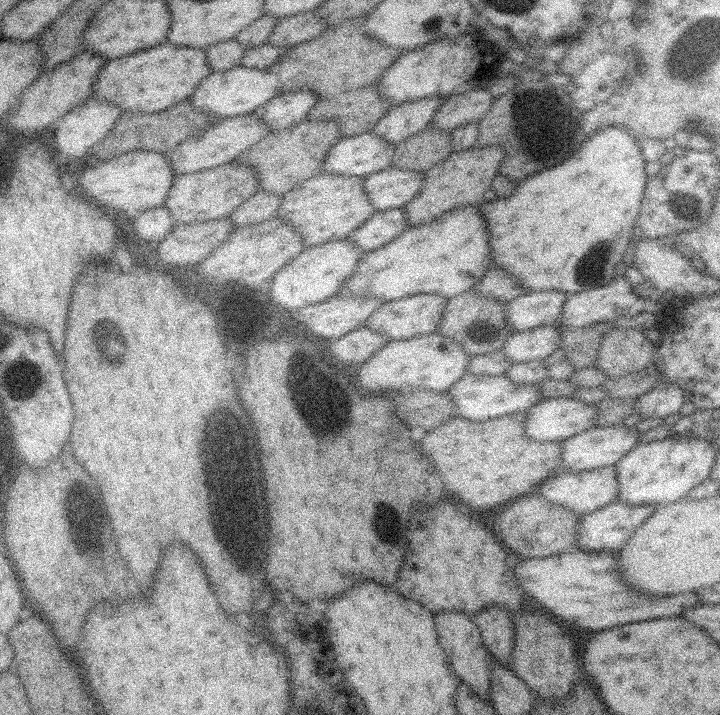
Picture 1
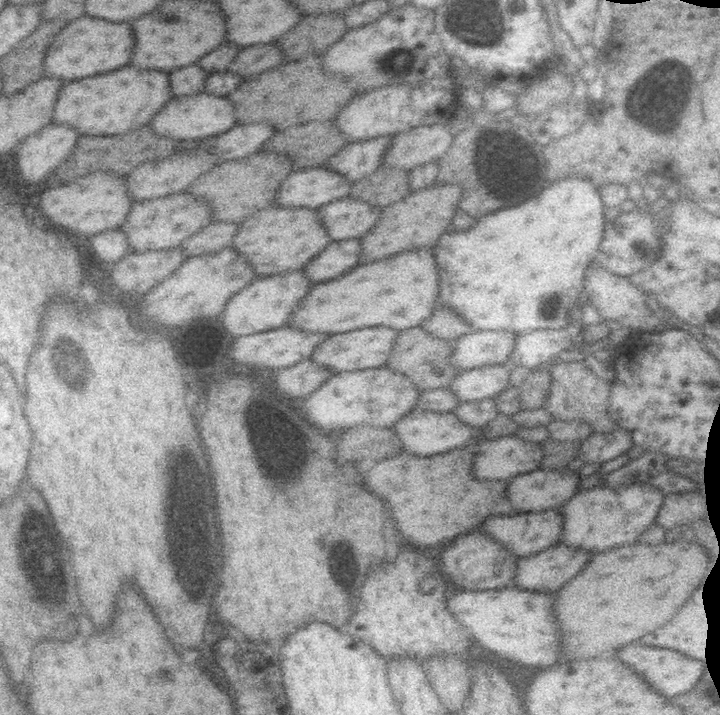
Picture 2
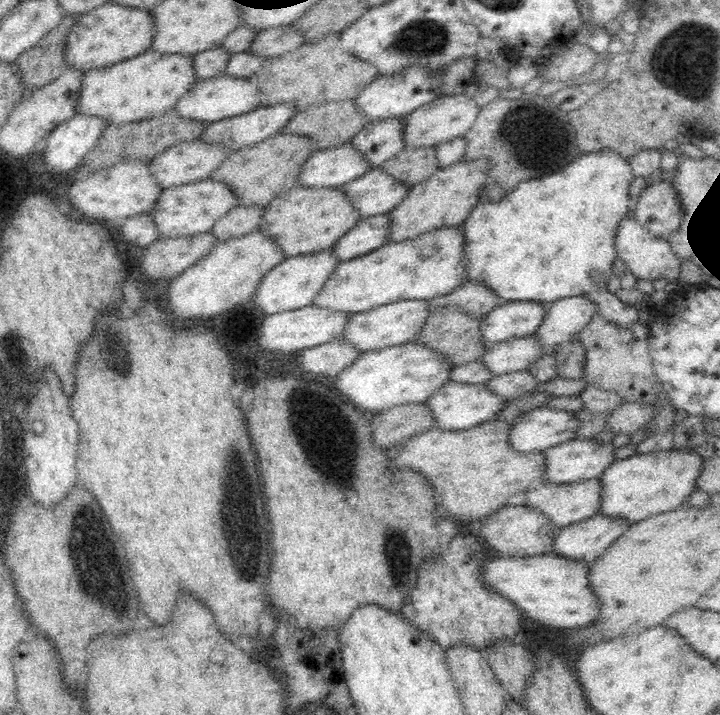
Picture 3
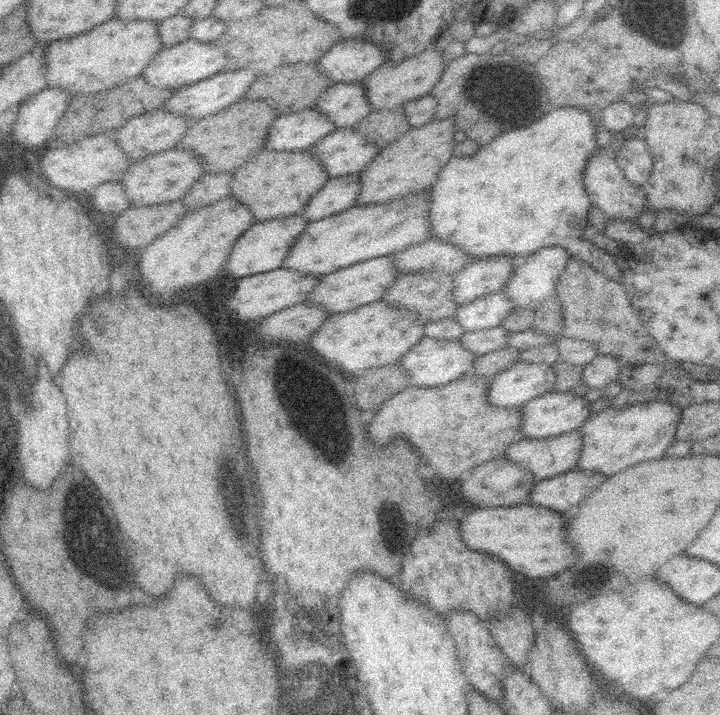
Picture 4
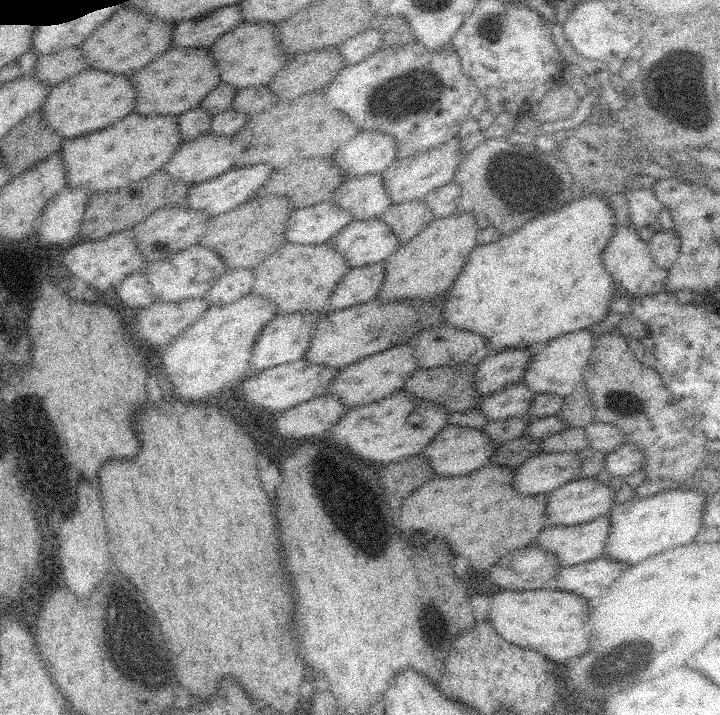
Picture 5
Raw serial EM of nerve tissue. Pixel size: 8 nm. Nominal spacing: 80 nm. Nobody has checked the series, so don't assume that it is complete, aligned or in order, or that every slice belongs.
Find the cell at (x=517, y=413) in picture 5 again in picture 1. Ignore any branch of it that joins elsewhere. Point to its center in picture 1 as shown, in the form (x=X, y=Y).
(x=524, y=346)

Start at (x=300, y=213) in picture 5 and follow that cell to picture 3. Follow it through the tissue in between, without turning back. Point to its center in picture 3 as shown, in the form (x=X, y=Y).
(x=331, y=168)

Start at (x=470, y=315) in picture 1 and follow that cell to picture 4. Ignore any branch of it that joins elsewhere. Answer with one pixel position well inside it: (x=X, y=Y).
(x=431, y=296)

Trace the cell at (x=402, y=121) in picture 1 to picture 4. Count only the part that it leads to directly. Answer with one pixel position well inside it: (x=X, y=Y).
(x=346, y=105)

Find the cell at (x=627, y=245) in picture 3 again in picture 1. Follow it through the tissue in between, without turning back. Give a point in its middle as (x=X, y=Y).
(x=668, y=270)

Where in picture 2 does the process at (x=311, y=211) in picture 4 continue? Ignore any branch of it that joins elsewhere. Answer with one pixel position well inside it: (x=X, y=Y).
(x=340, y=258)

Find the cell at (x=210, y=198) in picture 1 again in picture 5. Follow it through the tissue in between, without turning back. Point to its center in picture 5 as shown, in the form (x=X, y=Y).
(x=189, y=275)

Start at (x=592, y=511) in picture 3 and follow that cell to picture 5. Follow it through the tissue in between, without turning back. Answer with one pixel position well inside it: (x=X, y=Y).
(x=572, y=546)

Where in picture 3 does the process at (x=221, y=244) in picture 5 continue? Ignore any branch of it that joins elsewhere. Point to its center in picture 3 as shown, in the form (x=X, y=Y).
(x=257, y=174)

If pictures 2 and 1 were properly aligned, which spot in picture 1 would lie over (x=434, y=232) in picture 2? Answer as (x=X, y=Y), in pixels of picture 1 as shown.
(x=470, y=201)

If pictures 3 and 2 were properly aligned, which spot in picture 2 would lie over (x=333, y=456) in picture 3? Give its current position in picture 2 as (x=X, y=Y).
(x=287, y=482)

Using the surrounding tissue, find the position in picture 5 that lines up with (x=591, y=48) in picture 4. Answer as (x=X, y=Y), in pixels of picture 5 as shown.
(x=618, y=129)

